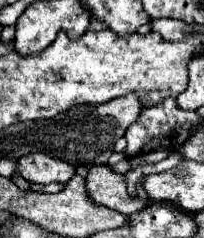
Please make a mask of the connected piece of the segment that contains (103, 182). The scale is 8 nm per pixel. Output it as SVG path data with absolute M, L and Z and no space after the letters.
M107 165L91 167L85 177L85 187L93 203L99 203L113 211L131 215L131 213L139 213L145 207L143 199L129 197L123 175L113 173Z

